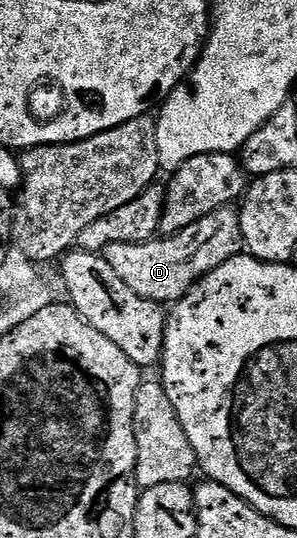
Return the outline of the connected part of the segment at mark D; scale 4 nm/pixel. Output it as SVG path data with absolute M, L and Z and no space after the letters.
M234 205L221 207L175 235L155 237L146 243L108 245L104 258L108 265L112 265L116 277L120 277L120 281L124 281L132 293L140 293L140 297L153 303L173 305L184 298L205 275L212 273L212 269L243 254L238 212L239 208Z

